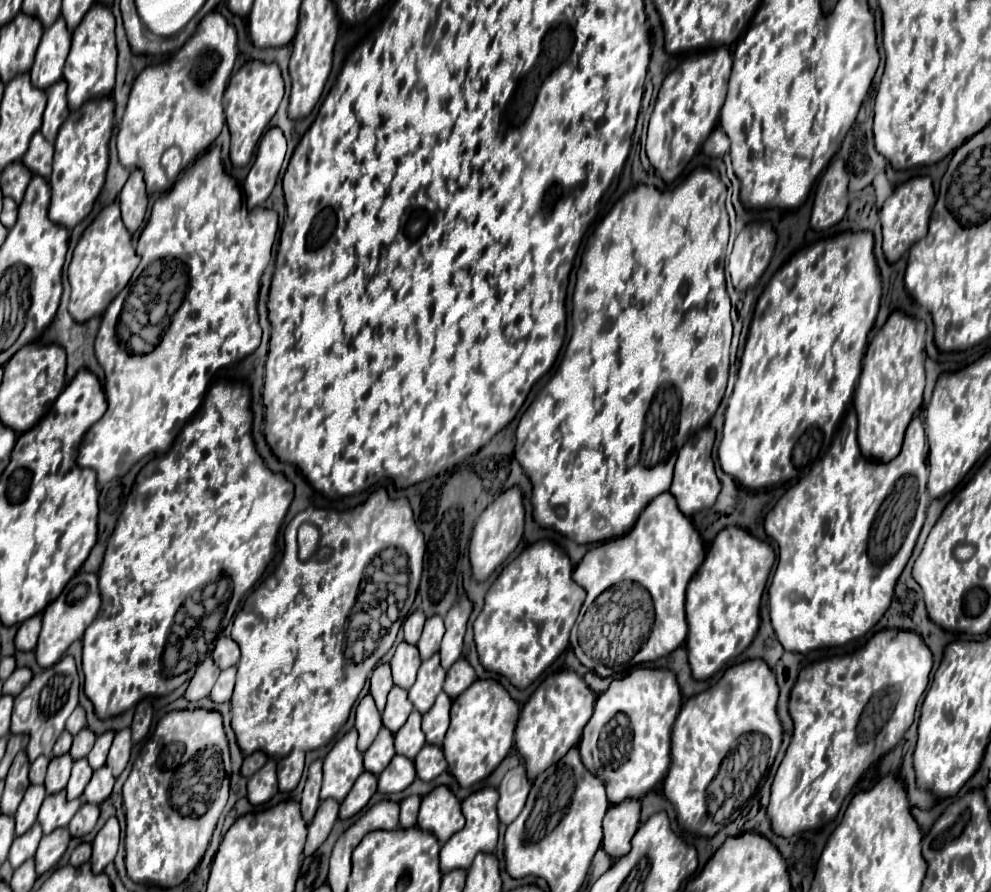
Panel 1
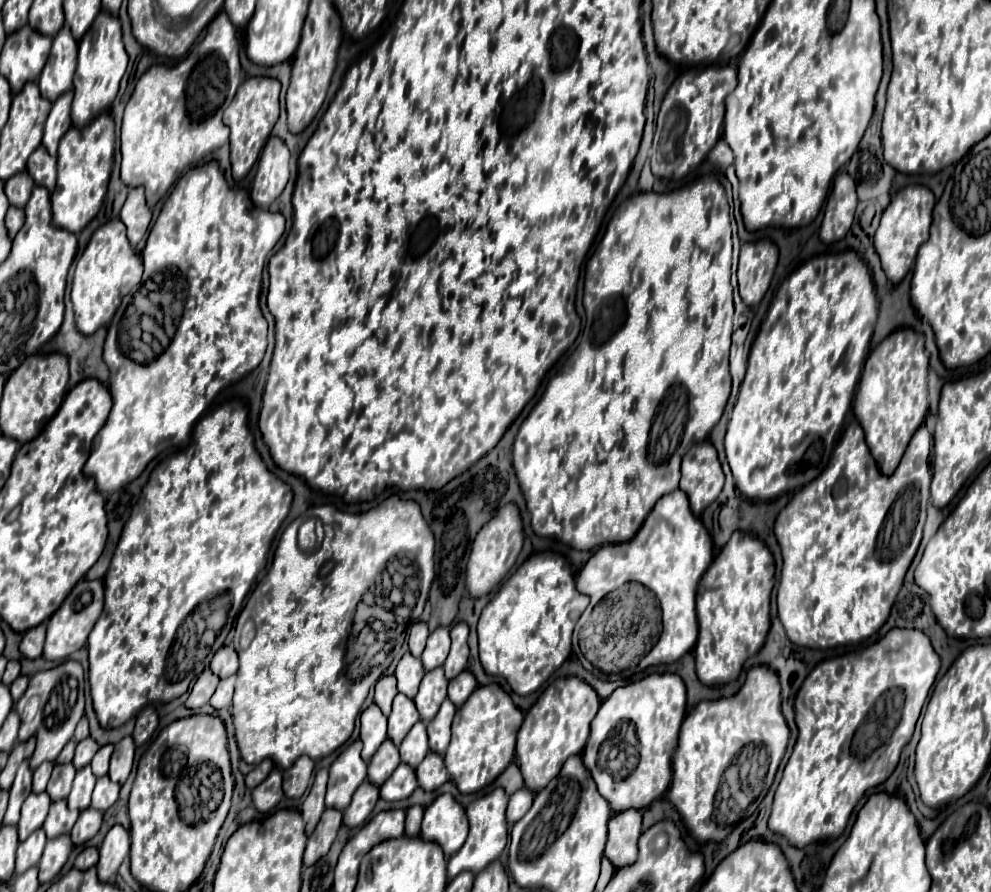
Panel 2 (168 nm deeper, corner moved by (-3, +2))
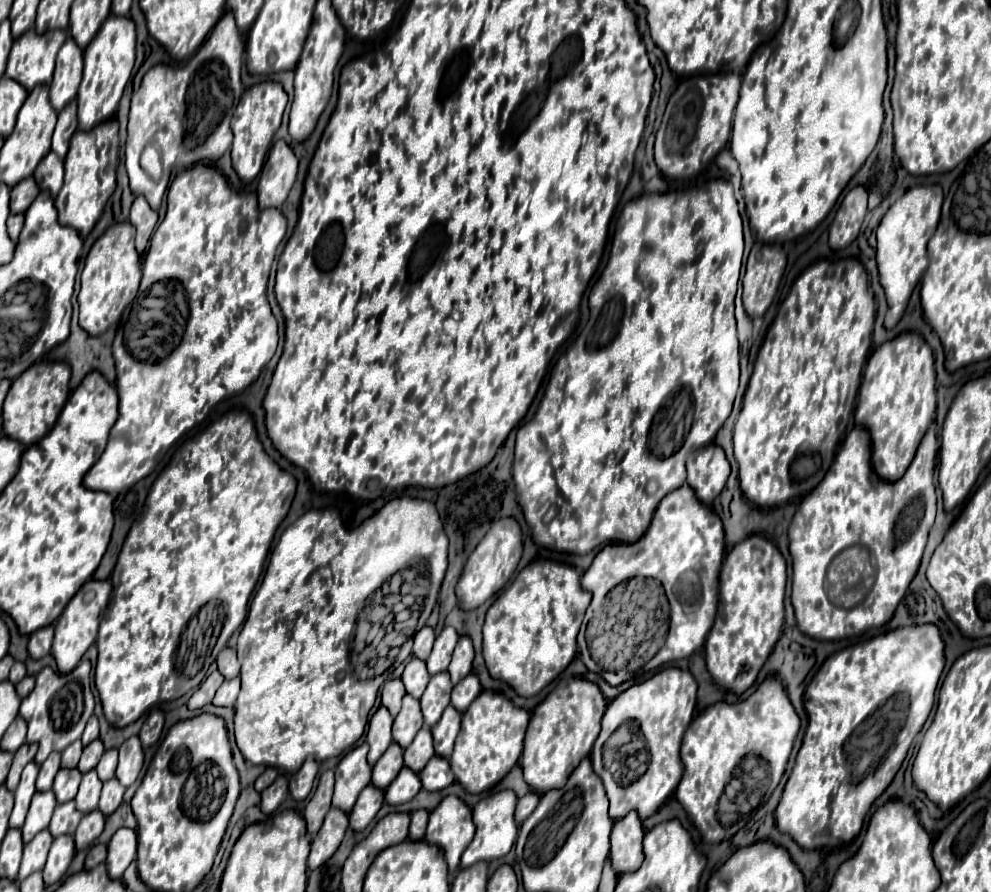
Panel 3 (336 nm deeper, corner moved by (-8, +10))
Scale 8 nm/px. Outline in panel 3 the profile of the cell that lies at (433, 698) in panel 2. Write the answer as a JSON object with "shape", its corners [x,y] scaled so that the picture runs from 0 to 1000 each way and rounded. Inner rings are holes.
{"shape":[[[451,753],[435,758],[435,765],[433,765],[429,778],[425,780],[425,796],[427,796],[427,807],[429,807],[431,816],[435,816],[443,809],[447,796],[453,791],[455,774],[457,774],[457,767],[455,767]]]}

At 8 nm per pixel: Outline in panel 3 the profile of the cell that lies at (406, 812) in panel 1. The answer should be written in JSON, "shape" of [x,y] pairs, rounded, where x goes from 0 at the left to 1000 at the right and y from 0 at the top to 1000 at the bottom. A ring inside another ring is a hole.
{"shape":[[[421,908],[421,910],[415,913],[413,942],[417,942],[417,944],[427,942],[427,937],[429,937],[429,928],[431,928],[431,919],[433,919],[433,910],[431,910],[431,908]]]}

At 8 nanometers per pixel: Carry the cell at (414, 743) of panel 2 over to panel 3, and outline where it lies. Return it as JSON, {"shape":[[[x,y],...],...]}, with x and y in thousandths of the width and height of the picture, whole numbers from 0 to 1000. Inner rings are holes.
{"shape":[[[427,814],[423,818],[423,823],[415,832],[415,836],[409,839],[409,845],[407,848],[409,848],[409,859],[415,861],[419,868],[423,868],[431,859],[431,854],[439,848],[435,818],[431,814]]]}

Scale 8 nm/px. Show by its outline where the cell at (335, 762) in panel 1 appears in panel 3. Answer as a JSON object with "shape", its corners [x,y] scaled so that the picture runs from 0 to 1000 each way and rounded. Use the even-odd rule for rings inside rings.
{"shape":[[[370,834],[352,841],[338,861],[336,904],[346,908],[348,913],[354,910],[364,886],[374,879],[374,859],[370,857],[370,841]]]}

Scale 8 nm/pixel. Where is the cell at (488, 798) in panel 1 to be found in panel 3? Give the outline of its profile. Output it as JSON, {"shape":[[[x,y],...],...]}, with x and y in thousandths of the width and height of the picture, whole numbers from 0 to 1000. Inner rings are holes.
{"shape":[[[506,886],[502,890],[495,890],[491,895],[487,895],[479,906],[477,906],[477,922],[481,926],[479,939],[477,944],[471,948],[471,953],[465,960],[465,973],[471,973],[479,966],[485,964],[499,964],[510,960],[516,948],[520,946],[522,939],[522,924],[518,919],[518,910],[520,910],[520,901],[522,901],[522,892],[518,886]]]}

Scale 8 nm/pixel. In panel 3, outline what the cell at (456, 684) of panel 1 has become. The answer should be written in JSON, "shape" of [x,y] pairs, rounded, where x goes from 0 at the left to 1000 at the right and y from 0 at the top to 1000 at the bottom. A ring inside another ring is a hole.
{"shape":[[[473,756],[471,760],[467,760],[467,765],[463,765],[457,771],[455,778],[455,791],[459,791],[463,798],[469,798],[473,794],[473,789],[485,778],[485,767],[481,762],[479,756]]]}

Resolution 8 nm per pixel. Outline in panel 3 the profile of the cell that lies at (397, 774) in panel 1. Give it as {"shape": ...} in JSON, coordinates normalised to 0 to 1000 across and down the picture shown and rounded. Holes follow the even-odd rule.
{"shape":[[[407,861],[403,870],[395,877],[395,881],[388,886],[388,897],[395,904],[403,904],[403,901],[413,899],[423,886],[425,886],[423,870],[415,865],[413,861]]]}

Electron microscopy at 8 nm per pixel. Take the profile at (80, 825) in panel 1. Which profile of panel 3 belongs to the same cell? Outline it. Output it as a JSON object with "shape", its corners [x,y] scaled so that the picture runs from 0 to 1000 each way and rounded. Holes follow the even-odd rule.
{"shape":[[[100,908],[86,913],[82,917],[78,933],[76,933],[76,951],[78,953],[90,951],[100,939],[100,935],[104,933],[104,926],[106,926],[106,915]]]}

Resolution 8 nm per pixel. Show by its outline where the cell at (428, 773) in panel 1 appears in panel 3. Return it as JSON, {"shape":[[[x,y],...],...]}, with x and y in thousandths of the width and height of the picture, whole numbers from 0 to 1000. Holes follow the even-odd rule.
{"shape":[[[437,848],[433,852],[433,857],[423,865],[423,872],[425,872],[427,883],[433,886],[433,888],[447,886],[447,883],[451,883],[453,879],[459,877],[459,870],[455,865],[453,852],[449,852],[445,848]]]}

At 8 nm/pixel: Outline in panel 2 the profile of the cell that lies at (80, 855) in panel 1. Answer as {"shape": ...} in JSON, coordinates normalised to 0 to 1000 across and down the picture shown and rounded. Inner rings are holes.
{"shape":[[[85,951],[81,957],[79,957],[79,962],[77,962],[77,966],[75,966],[75,973],[79,973],[79,975],[89,975],[91,971],[95,971],[99,966],[99,953],[97,951]]]}

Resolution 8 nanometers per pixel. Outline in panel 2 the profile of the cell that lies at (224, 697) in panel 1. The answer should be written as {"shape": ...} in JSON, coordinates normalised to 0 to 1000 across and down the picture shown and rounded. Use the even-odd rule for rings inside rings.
{"shape":[[[232,758],[232,760],[226,760],[222,762],[218,776],[214,778],[212,783],[212,789],[222,796],[222,794],[232,794],[234,789],[234,778],[236,778],[236,765],[238,765],[238,758]]]}

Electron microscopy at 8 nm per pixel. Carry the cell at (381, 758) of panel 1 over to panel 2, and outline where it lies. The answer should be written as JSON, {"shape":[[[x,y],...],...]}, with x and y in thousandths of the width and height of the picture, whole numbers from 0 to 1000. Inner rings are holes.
{"shape":[[[390,827],[390,832],[385,832],[385,836],[379,841],[377,850],[371,857],[371,874],[379,881],[385,881],[402,857],[404,857],[402,839],[394,827]]]}

